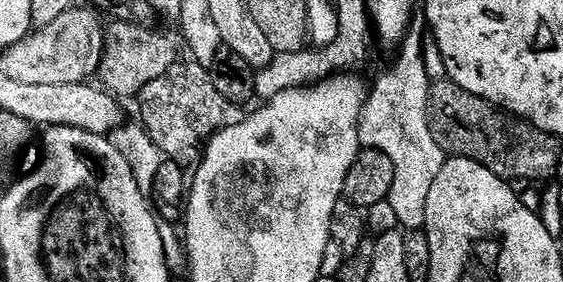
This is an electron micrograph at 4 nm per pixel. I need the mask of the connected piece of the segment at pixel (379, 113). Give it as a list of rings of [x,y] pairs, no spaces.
[[[422,22],[419,23],[410,24],[400,42],[401,51],[397,59],[389,72],[381,74],[367,93],[357,122],[357,135],[362,146],[387,155],[395,167],[397,183],[389,193],[387,209],[393,212],[394,219],[402,225],[398,226],[405,231],[424,230],[427,195],[431,195],[431,186],[435,184],[439,171],[443,171],[443,163],[447,159],[439,143],[435,143],[435,135],[431,135],[429,126],[431,82],[424,71],[421,55],[425,27]]]

